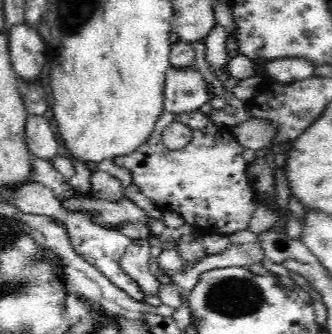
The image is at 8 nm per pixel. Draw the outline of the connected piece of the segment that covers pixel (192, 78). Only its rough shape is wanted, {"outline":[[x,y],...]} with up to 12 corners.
{"outline":[[169,66],[164,110],[199,110],[209,84],[194,67]]}

